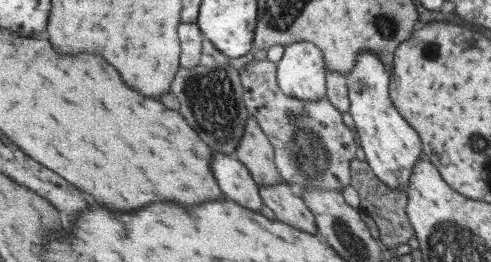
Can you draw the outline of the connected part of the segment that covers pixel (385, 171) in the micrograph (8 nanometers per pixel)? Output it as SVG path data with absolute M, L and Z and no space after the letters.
M363 50L359 54L355 67L348 76L350 91L350 115L355 122L355 131L359 134L359 143L365 155L365 164L375 177L387 187L405 189L413 164L421 155L421 143L415 129L409 127L407 119L393 109L387 95L389 73L375 52Z

